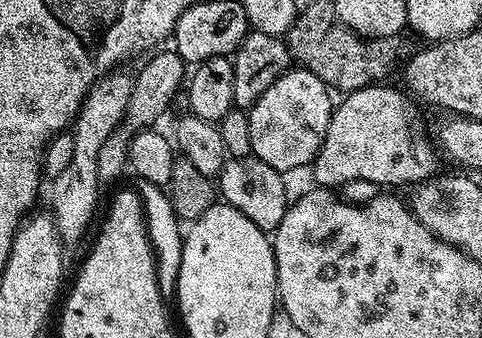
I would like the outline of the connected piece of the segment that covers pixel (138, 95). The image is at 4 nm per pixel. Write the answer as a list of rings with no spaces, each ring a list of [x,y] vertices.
[[[175,52],[169,54],[153,53],[148,63],[140,70],[140,75],[135,75],[132,83],[132,92],[128,101],[128,111],[124,113],[124,121],[102,144],[102,149],[98,152],[98,176],[101,183],[108,184],[115,178],[120,178],[126,174],[128,166],[128,145],[132,142],[132,136],[138,130],[142,130],[153,125],[152,122],[160,113],[167,111],[172,103],[172,98],[182,90],[186,82],[186,64],[181,60],[180,55]]]

